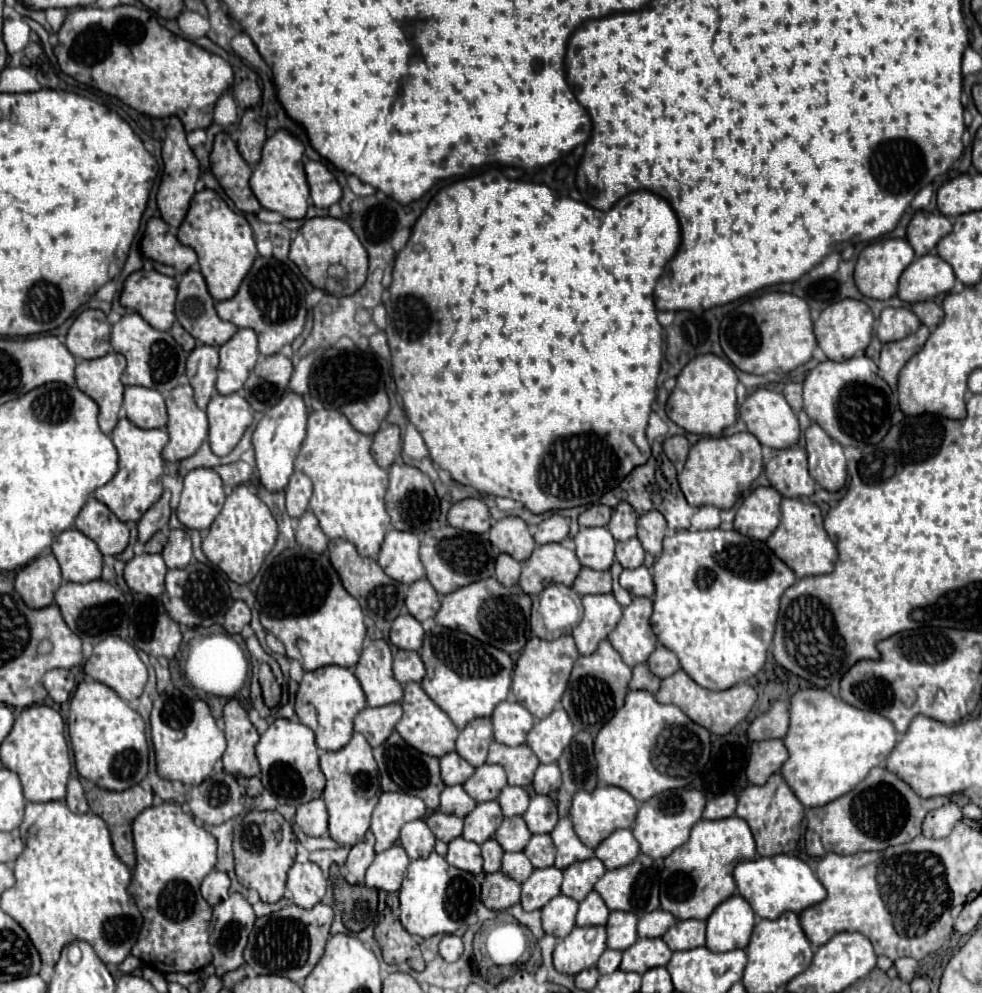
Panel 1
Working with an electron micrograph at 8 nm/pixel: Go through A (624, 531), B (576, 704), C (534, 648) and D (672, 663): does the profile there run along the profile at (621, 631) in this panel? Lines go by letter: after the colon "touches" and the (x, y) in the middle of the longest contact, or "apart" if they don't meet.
A: apart
B: touches (618, 654)
C: apart
D: touches (651, 653)

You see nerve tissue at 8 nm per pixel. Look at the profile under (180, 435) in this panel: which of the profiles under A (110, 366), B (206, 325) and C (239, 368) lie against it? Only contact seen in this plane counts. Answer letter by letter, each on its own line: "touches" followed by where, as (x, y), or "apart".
A: apart
B: apart
C: apart

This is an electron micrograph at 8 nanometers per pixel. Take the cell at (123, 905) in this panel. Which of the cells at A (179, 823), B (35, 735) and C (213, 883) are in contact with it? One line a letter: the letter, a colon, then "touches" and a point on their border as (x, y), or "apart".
A: touches (138, 909)
B: touches (46, 801)
C: apart

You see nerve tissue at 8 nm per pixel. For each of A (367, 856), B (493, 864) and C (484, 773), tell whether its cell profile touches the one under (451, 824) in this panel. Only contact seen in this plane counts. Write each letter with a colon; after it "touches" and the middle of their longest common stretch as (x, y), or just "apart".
A: apart
B: apart
C: apart

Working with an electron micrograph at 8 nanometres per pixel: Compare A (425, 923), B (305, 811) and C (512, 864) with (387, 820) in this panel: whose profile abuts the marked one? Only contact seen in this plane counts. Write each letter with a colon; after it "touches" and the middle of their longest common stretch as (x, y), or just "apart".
A: apart
B: apart
C: apart

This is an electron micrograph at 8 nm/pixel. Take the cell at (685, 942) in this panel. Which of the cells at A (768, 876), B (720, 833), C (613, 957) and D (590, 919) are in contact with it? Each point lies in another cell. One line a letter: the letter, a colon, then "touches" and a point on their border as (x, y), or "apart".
A: apart
B: touches (692, 918)
C: apart
D: apart

